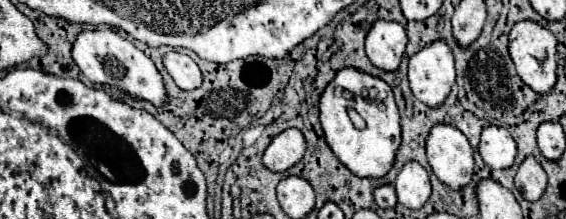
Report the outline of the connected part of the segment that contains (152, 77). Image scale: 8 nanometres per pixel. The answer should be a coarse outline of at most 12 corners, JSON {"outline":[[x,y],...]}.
{"outline":[[109,27],[83,31],[73,59],[91,83],[155,107],[155,63]]}

